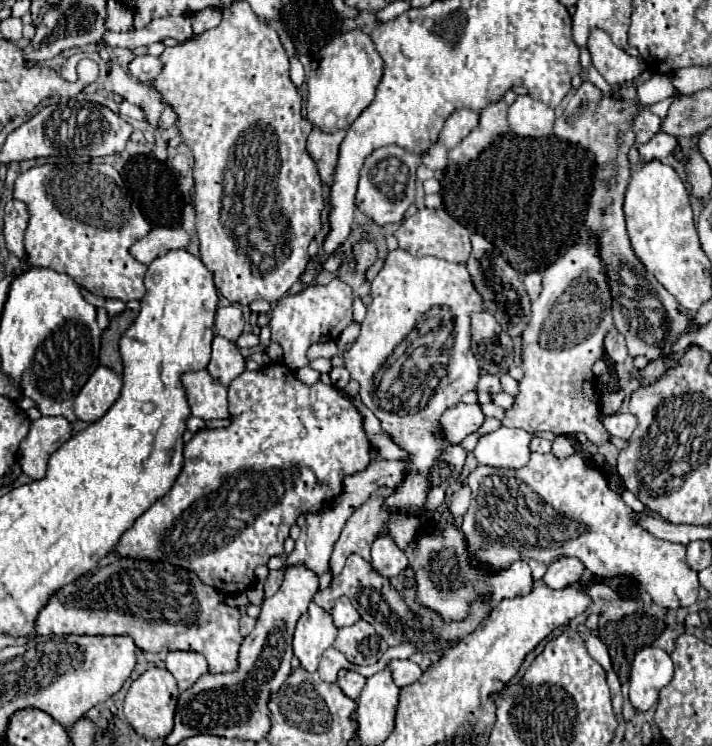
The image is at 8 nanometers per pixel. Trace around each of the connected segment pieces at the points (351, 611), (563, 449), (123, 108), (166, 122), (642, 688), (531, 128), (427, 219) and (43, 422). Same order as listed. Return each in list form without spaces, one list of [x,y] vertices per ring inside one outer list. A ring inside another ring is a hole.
[[[340,597],[334,603],[332,617],[334,617],[336,627],[346,627],[346,625],[354,625],[360,619],[360,613],[354,609],[354,605],[350,605],[348,597]]]
[[[556,437],[556,441],[554,441],[554,445],[552,445],[552,455],[554,457],[558,457],[558,459],[562,459],[562,457],[568,457],[568,455],[572,455],[576,449],[572,447],[572,443],[568,441],[568,437]]]
[[[125,100],[120,103],[119,111],[121,115],[125,113],[127,116],[130,116],[131,118],[137,120],[145,119],[144,112],[141,110],[141,108],[136,105],[130,104]]]
[[[167,106],[159,119],[159,130],[167,129],[175,125],[177,119],[176,113],[170,106]]]
[[[644,647],[636,653],[630,673],[630,701],[636,711],[648,711],[662,687],[672,679],[674,667],[670,655],[660,647]]]
[[[518,95],[508,109],[508,121],[520,137],[546,137],[554,127],[554,109],[530,95]]]
[[[418,209],[414,215],[404,219],[404,223],[394,231],[398,239],[398,249],[408,251],[412,257],[440,257],[450,263],[466,263],[470,255],[470,231],[452,219],[444,209]]]
[[[40,417],[32,421],[28,435],[20,443],[18,463],[24,475],[42,479],[50,455],[72,437],[72,427],[64,417]]]

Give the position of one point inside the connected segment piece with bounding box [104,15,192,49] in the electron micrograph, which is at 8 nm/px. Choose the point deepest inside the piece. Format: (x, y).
(179, 28)

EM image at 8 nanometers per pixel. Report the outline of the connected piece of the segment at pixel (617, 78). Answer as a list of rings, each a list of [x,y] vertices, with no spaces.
[[[594,29],[588,39],[588,51],[592,55],[592,65],[610,85],[622,85],[638,77],[646,63],[642,57],[632,57],[624,49],[616,47],[610,35],[602,29]]]

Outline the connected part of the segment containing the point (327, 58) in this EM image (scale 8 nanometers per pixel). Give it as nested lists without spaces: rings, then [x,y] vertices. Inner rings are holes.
[[[348,31],[336,37],[320,51],[314,69],[306,81],[308,83],[306,119],[324,133],[348,129],[356,121],[356,117],[372,103],[380,79],[382,79],[382,57],[374,49],[370,35],[362,31]]]

